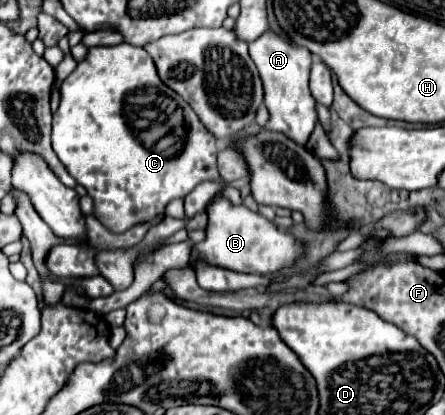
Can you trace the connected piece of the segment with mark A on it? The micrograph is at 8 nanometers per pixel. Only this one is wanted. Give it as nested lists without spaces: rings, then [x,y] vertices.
[[[266,30],[250,44],[250,56],[258,66],[264,84],[264,104],[270,110],[270,120],[266,128],[282,132],[290,140],[304,146],[316,124],[316,110],[314,110],[316,102],[308,90],[312,52],[308,52],[308,48],[300,48],[298,44],[292,44],[290,40],[278,36],[272,30]]]

